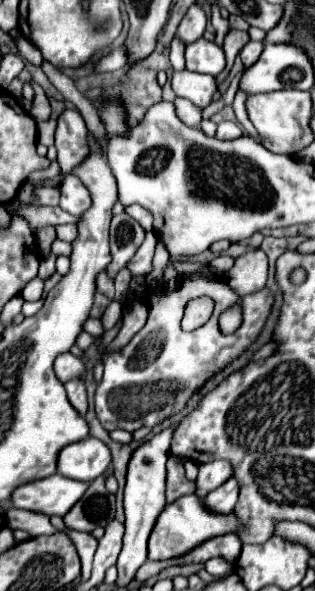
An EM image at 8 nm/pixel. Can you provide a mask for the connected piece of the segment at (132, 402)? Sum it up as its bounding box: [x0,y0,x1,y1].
[94,276,274,432]

